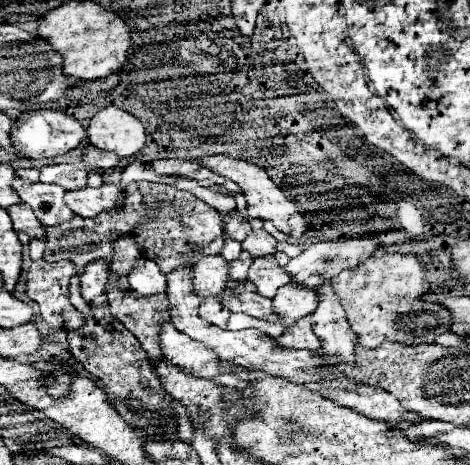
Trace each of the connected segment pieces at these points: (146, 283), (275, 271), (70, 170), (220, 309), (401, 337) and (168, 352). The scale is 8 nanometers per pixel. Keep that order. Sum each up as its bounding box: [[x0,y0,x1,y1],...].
[[128,258,168,296],[248,256,290,298],[40,164,86,190],[200,298,230,328],[332,254,452,348],[160,324,246,388]]

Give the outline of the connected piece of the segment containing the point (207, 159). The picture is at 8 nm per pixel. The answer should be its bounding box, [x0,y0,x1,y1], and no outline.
[196,154,310,236]

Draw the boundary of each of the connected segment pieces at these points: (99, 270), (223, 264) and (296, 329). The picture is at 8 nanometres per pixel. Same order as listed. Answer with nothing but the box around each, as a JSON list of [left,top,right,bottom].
[[80,260,108,302],[194,256,230,296],[278,316,322,352]]

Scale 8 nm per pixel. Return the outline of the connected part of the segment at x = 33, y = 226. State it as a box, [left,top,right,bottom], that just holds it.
[8,204,46,240]

